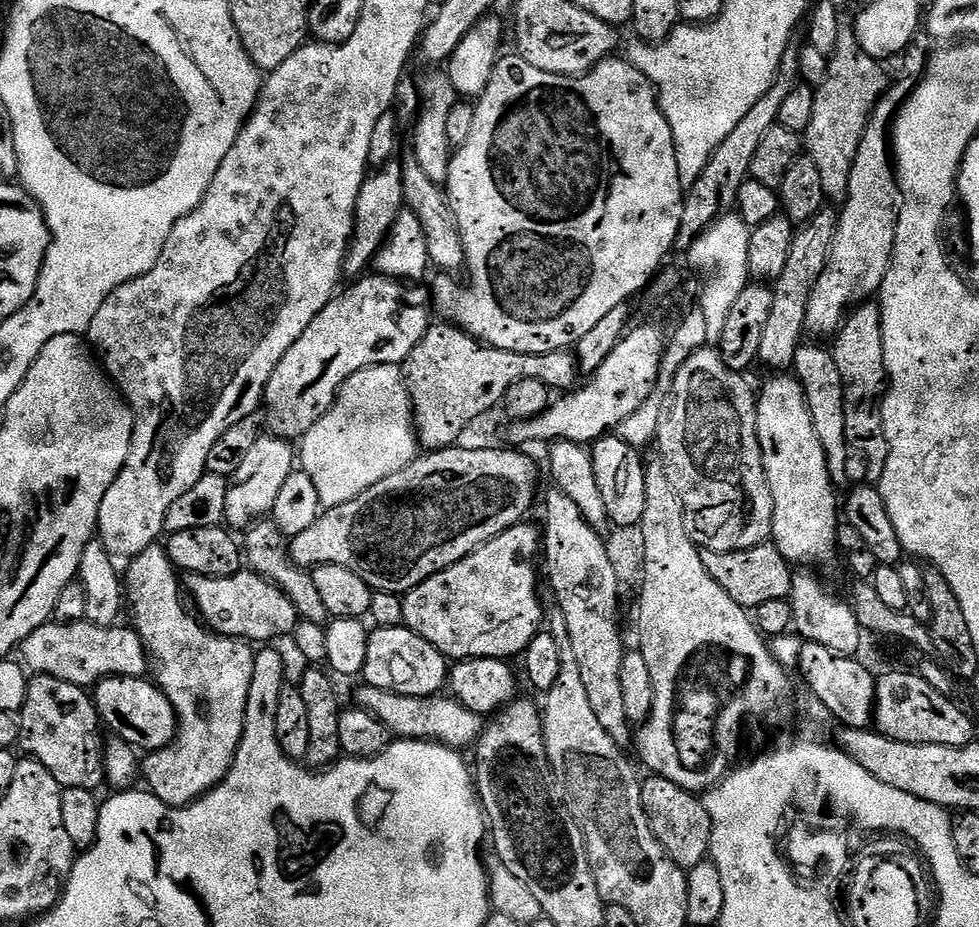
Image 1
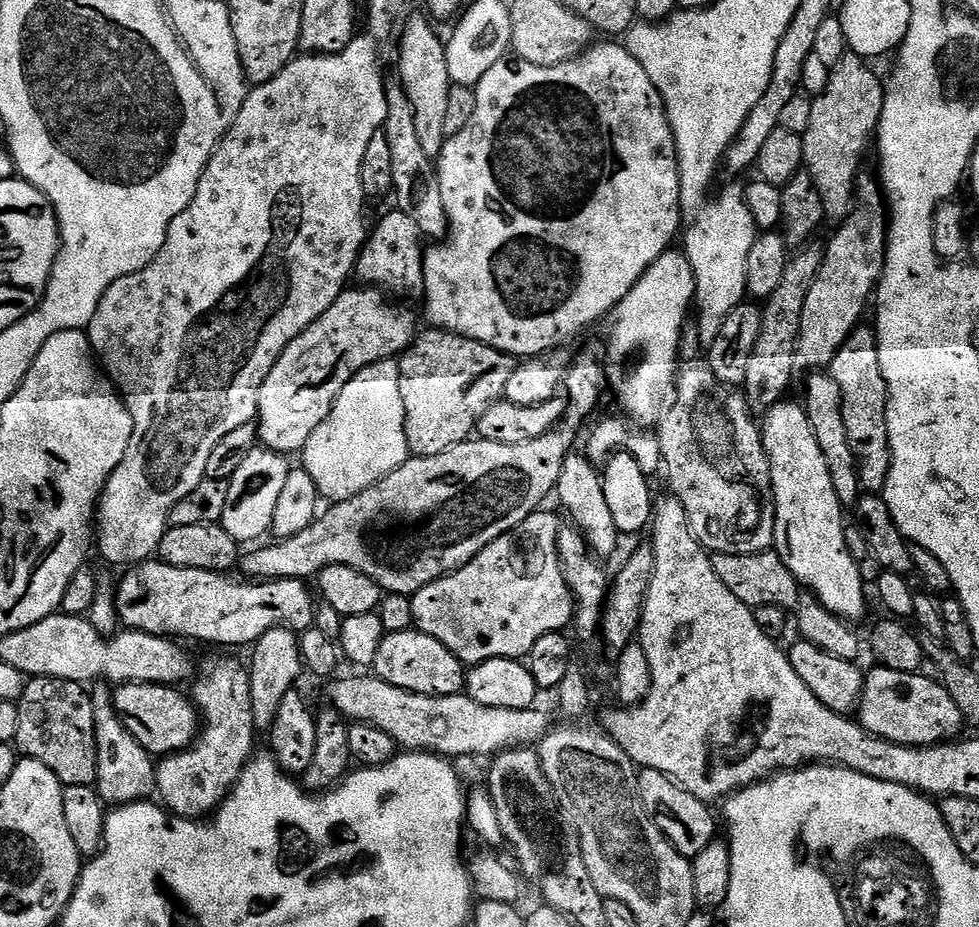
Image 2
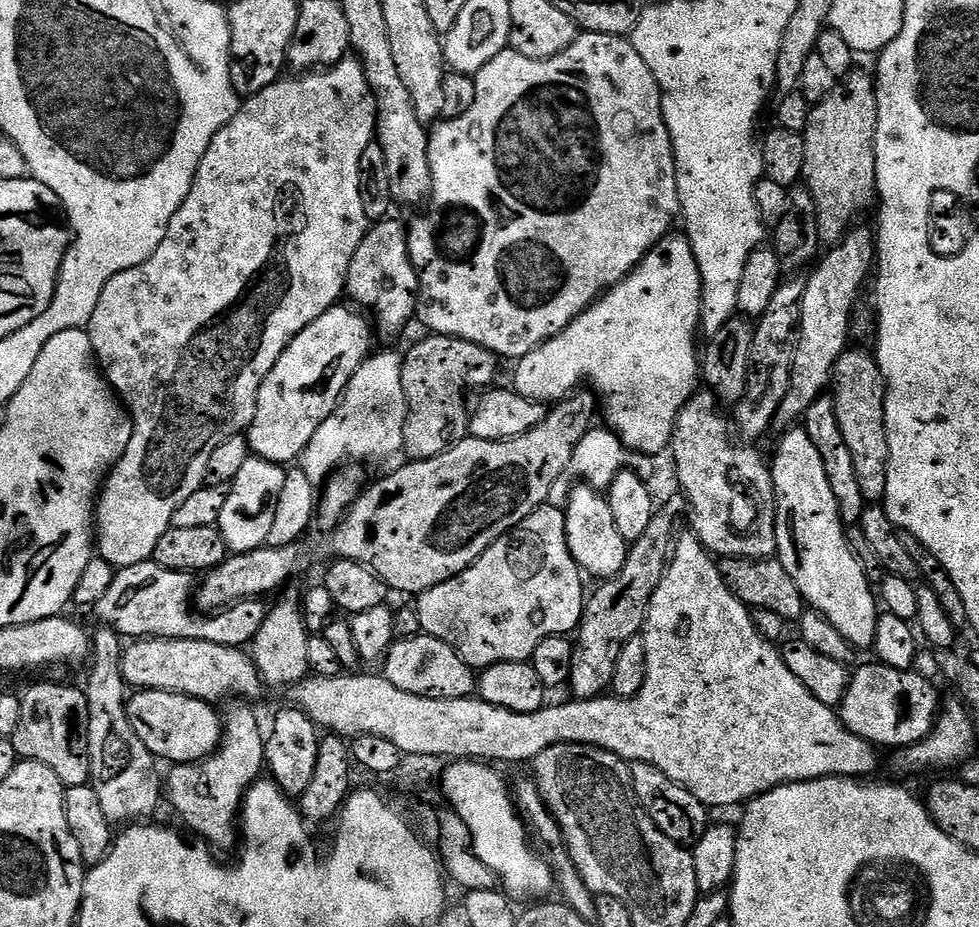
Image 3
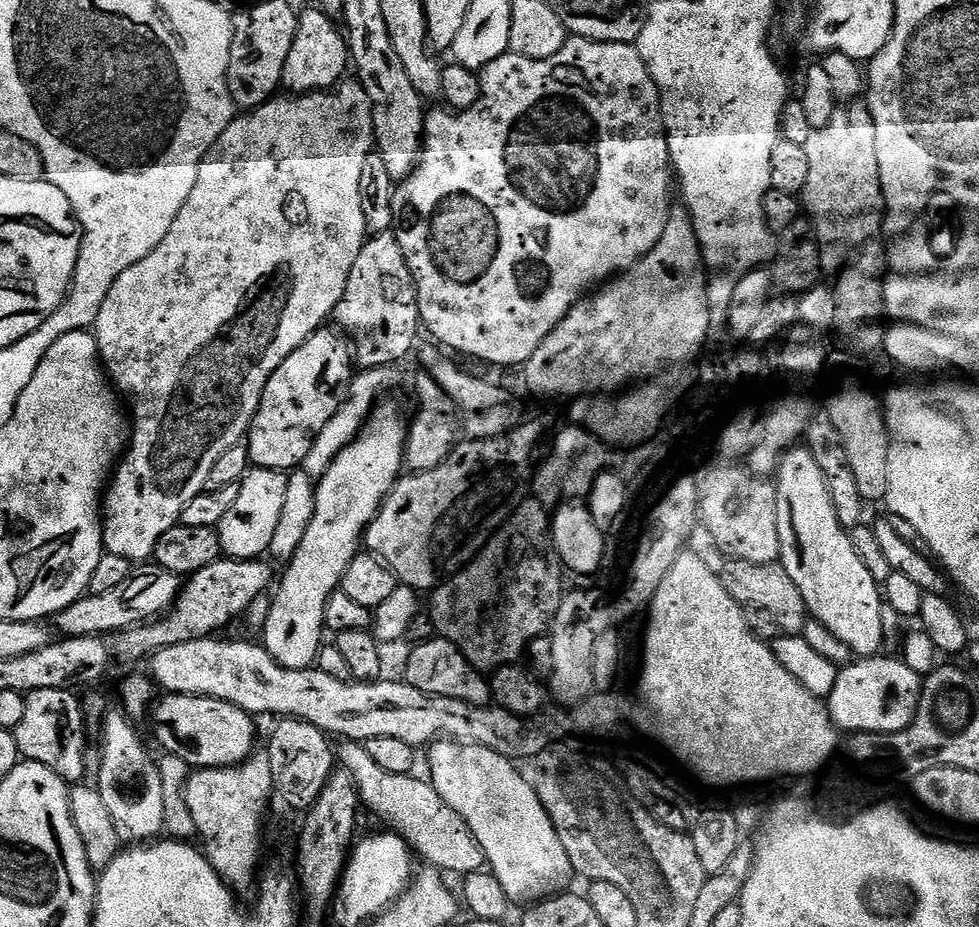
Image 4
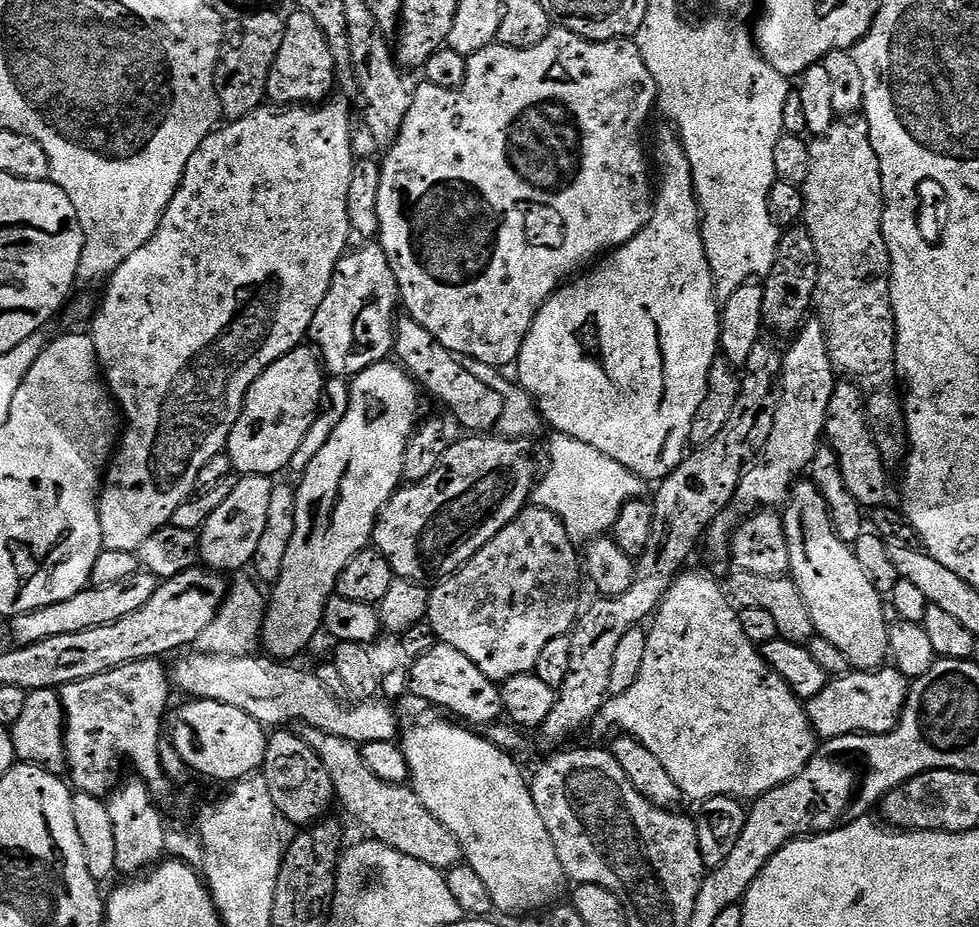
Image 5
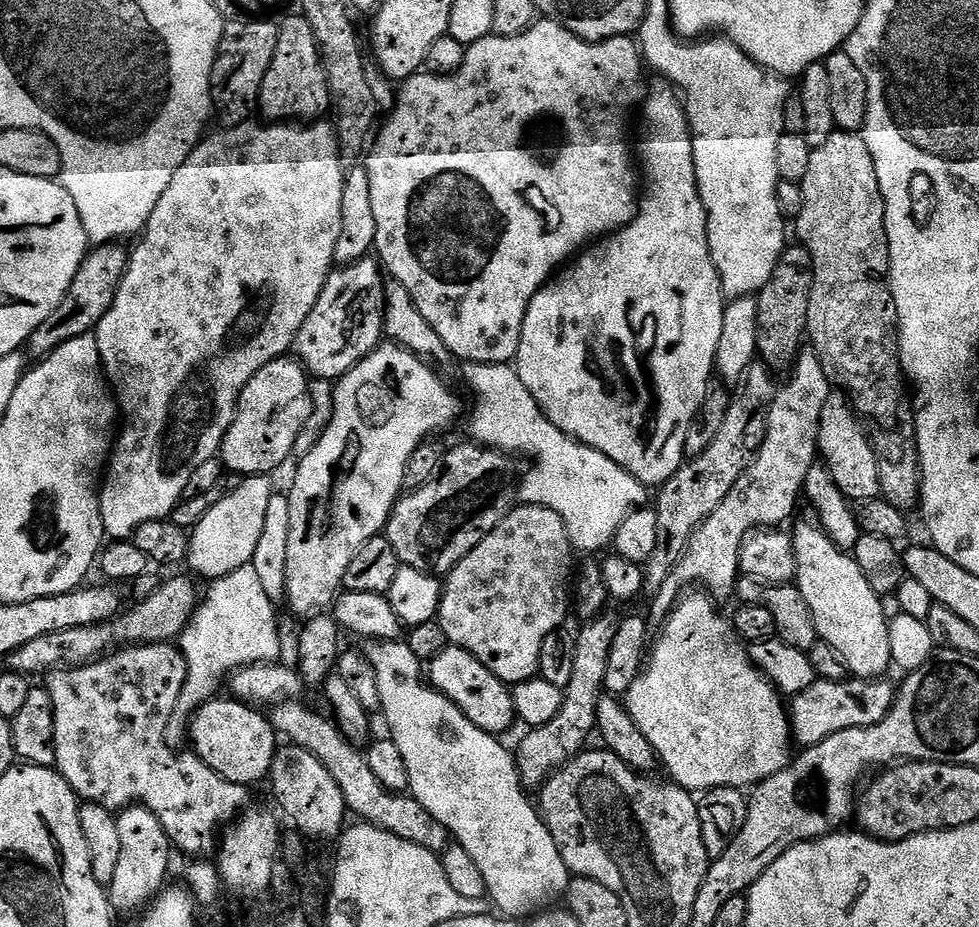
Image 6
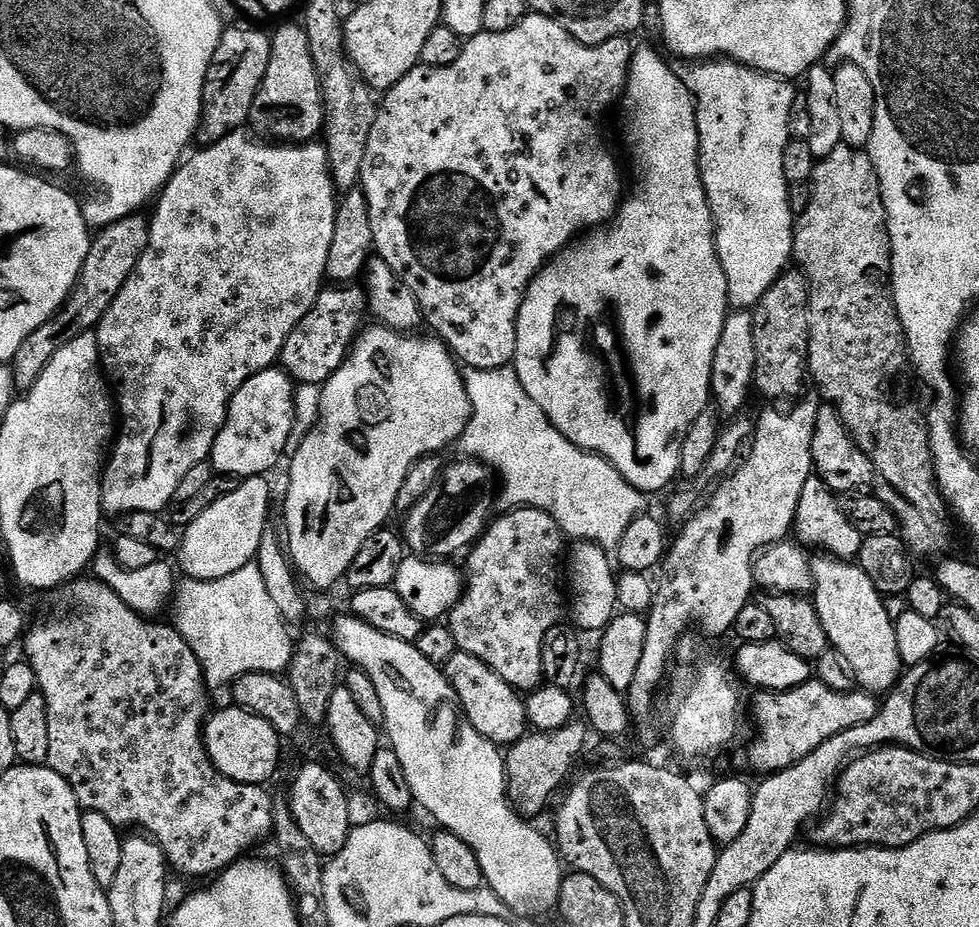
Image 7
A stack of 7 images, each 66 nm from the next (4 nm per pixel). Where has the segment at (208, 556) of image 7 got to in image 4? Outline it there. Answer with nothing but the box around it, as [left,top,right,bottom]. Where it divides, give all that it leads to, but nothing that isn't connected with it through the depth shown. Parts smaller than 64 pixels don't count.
[218,467,289,560]

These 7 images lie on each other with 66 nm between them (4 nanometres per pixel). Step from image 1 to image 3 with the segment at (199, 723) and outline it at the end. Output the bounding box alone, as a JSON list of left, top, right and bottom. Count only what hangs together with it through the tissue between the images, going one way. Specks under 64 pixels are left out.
[166,698,266,850]

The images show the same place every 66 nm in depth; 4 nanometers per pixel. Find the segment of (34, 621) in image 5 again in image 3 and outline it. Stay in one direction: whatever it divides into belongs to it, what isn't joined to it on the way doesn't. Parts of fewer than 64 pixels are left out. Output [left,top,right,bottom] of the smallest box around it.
[94,560,266,648]

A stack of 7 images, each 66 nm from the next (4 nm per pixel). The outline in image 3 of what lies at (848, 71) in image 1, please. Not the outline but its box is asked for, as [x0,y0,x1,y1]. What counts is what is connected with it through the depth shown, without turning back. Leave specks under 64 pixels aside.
[802,70,877,246]

